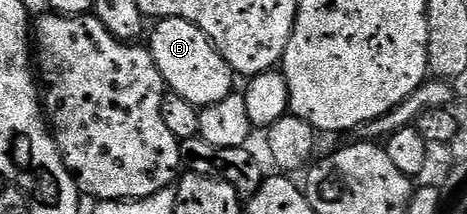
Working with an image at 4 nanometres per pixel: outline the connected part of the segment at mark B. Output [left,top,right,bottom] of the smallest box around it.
[149,17,237,106]

